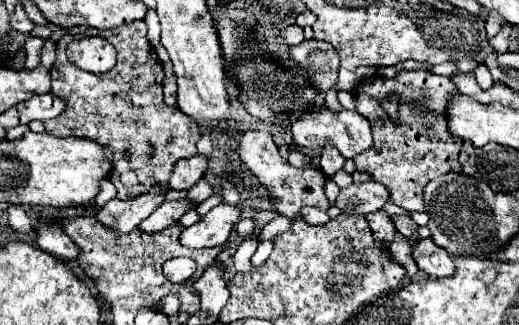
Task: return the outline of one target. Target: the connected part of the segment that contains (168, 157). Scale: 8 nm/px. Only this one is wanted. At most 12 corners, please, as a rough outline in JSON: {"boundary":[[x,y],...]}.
{"boundary":[[146,23],[90,29],[116,65],[52,65],[56,137],[114,149],[130,201],[166,191],[198,155],[194,123],[162,95]]}

